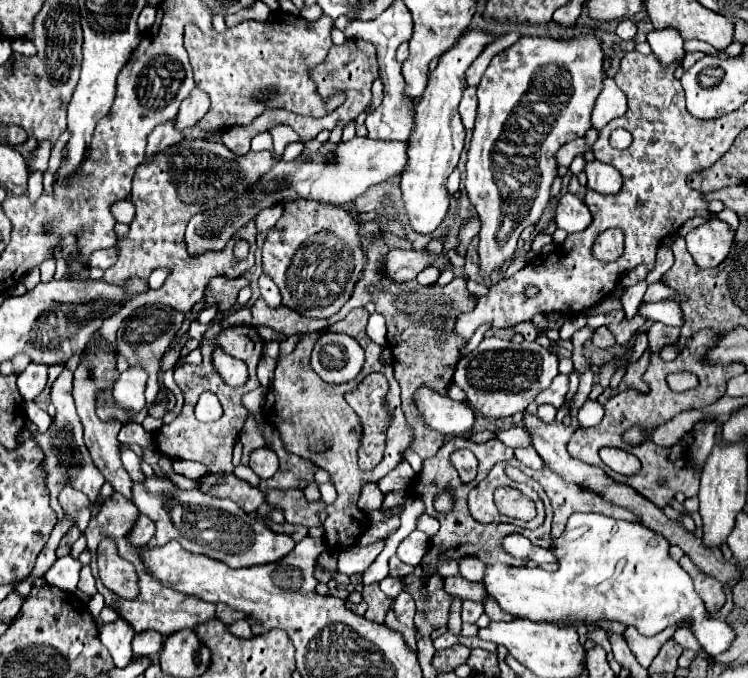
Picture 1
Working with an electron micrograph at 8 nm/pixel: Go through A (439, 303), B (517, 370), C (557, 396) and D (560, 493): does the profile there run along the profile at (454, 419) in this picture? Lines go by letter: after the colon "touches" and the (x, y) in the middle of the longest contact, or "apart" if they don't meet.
A: touches (421, 414)
B: touches (472, 408)
C: apart
D: apart

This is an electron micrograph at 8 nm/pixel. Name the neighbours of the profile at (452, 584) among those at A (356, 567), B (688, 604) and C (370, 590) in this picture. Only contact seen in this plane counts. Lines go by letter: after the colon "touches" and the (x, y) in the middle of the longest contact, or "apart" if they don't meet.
A: apart
B: touches (484, 589)
C: apart

